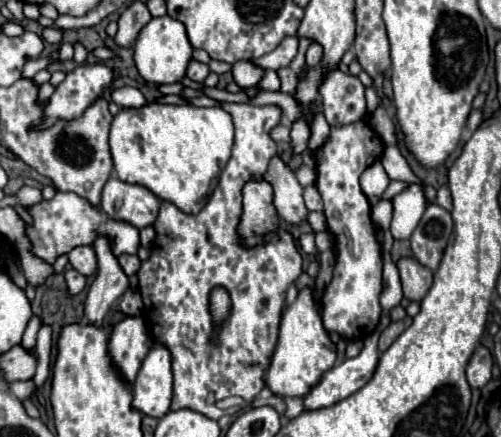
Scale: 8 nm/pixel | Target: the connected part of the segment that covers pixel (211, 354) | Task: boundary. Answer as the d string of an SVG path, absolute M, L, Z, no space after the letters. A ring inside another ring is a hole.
M222 102L220 104L234 120L234 126L236 126L236 144L232 150L232 156L230 156L230 162L226 166L226 170L222 172L222 178L220 178L220 184L218 188L214 190L214 194L210 196L208 204L198 212L198 214L186 214L182 210L178 210L172 202L162 202L160 206L160 214L154 222L154 228L156 228L156 240L154 240L154 248L152 248L152 256L142 262L140 270L138 270L138 284L140 284L140 294L142 296L142 302L144 302L144 318L148 322L148 328L150 328L150 336L152 340L156 338L158 344L162 344L164 348L168 348L170 356L172 356L172 374L174 374L174 398L172 398L172 406L170 410L178 410L178 408L190 408L194 412L200 412L212 420L220 420L224 414L224 410L216 408L216 402L222 400L222 398L228 398L228 396L240 396L244 398L246 402L252 402L252 398L264 388L264 382L262 382L262 374L270 362L270 356L272 356L272 350L276 346L276 340L278 340L278 324L280 324L280 314L282 314L282 304L286 300L286 290L288 286L302 274L302 258L296 250L296 244L294 244L294 238L288 234L288 232L276 232L276 234L270 234L266 236L266 244L264 246L256 246L256 248L244 248L238 240L238 234L236 234L236 226L238 226L238 220L240 220L240 214L242 214L242 186L250 180L250 178L258 178L266 172L268 168L268 160L272 160L272 156L278 154L278 146L276 142L270 138L270 128L274 128L276 124L280 124L280 118L282 118L282 110L278 106L246 106L246 104L228 104L228 102ZM214 286L224 286L228 292L230 292L230 298L232 298L232 314L230 318L224 322L222 330L216 332L214 326L212 326L212 316L208 312L208 296L210 296L210 290Z

